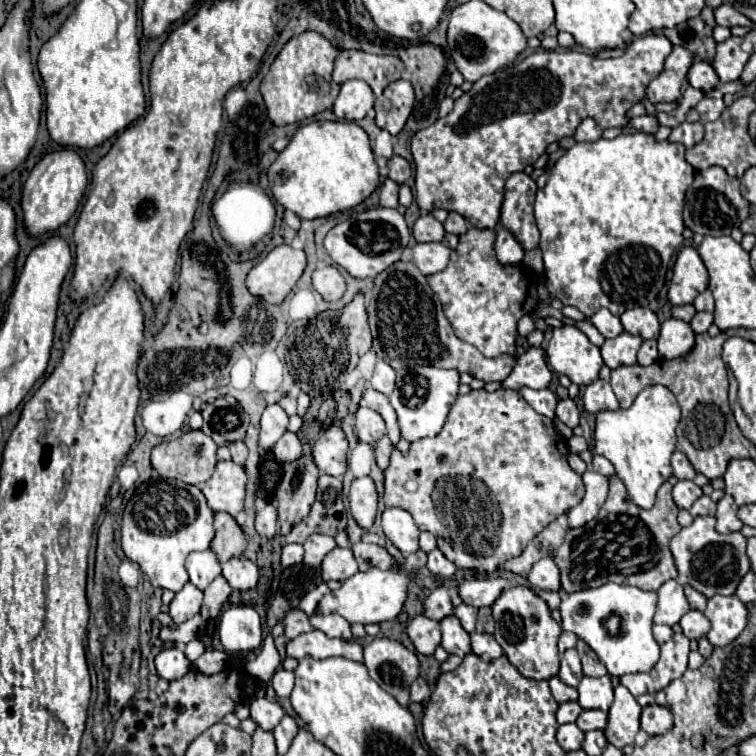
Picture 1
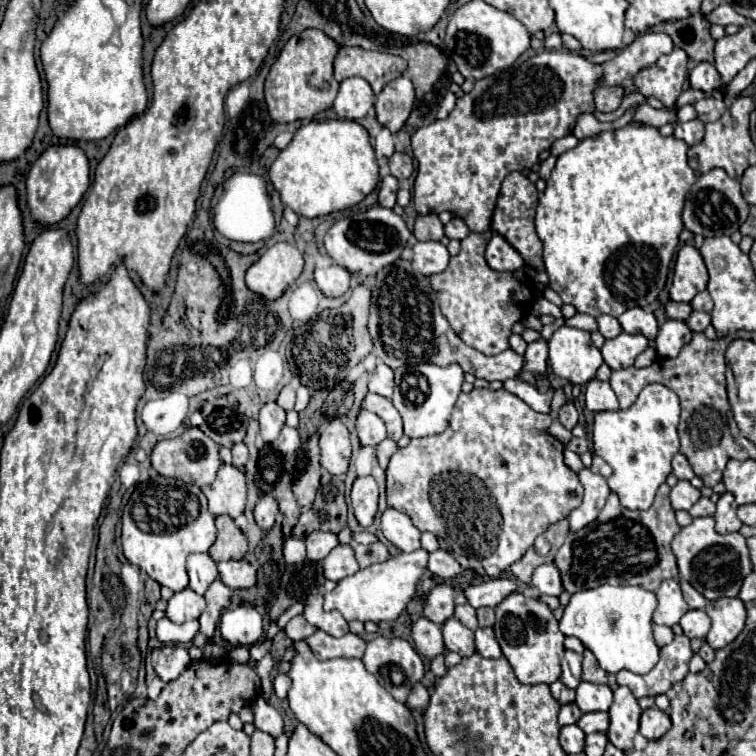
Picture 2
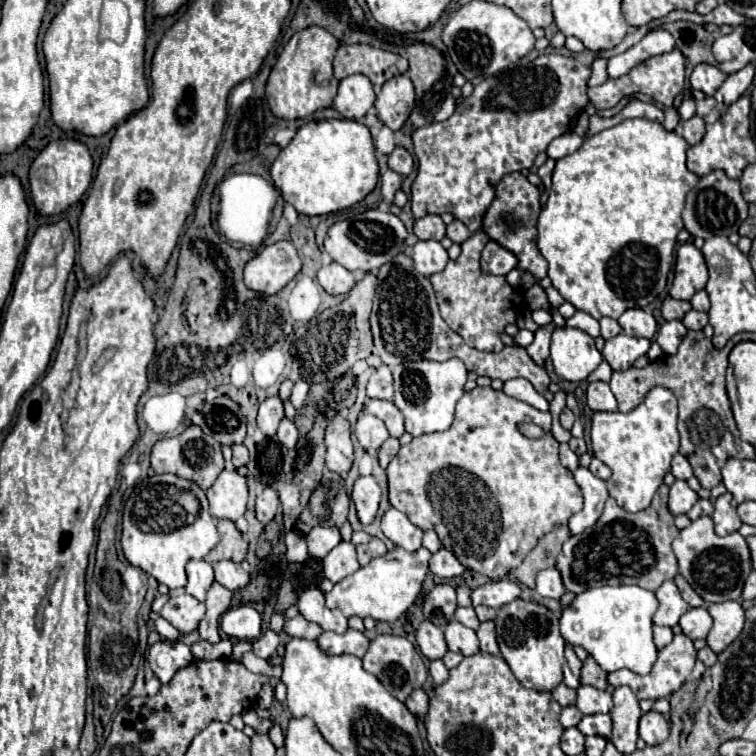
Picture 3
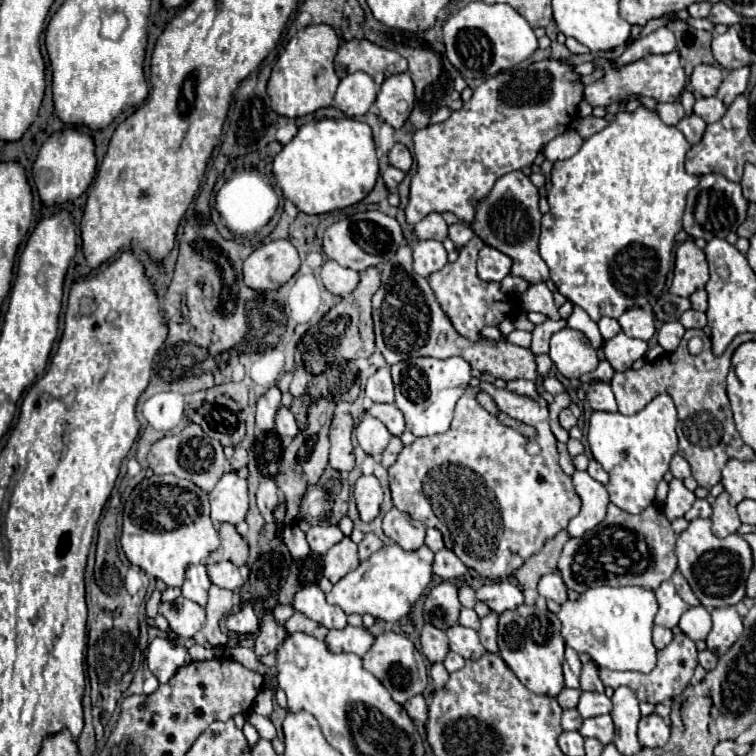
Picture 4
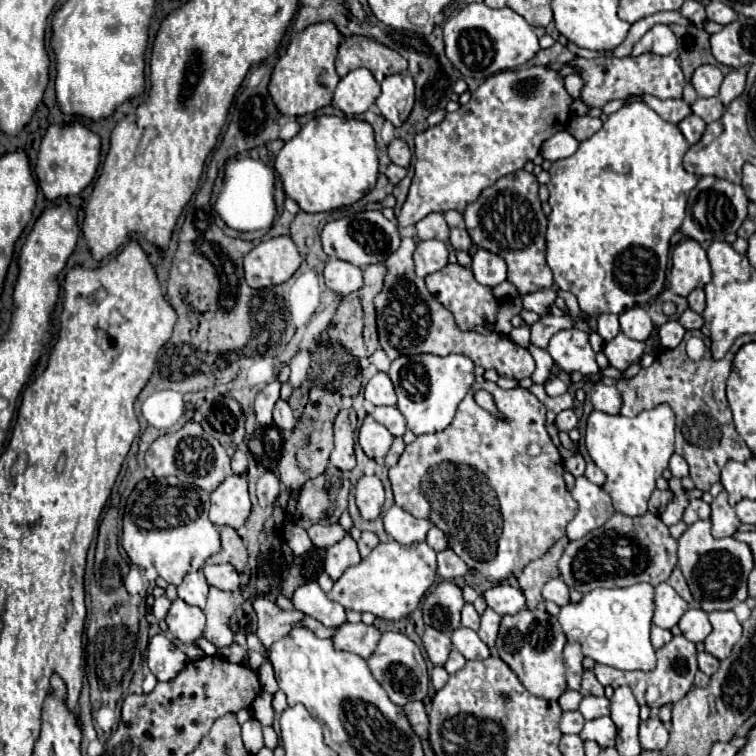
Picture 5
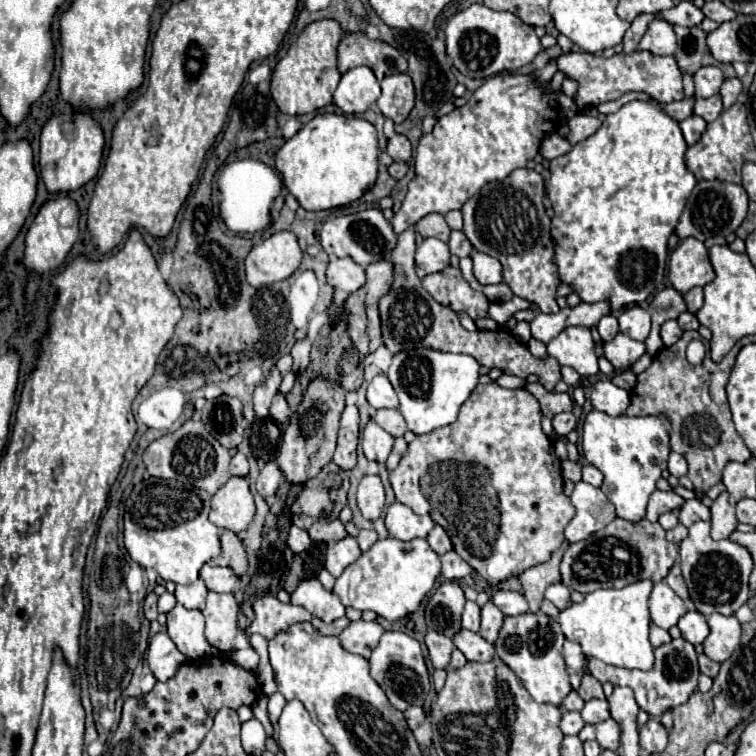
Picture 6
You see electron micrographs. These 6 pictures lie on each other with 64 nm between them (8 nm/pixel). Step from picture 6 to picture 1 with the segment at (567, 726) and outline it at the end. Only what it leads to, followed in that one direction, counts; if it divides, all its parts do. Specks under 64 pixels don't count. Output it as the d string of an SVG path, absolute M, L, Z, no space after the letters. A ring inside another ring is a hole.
M564 702L560 704L558 708L558 724L568 724L568 722L574 722L578 716L580 716L582 708L578 702Z

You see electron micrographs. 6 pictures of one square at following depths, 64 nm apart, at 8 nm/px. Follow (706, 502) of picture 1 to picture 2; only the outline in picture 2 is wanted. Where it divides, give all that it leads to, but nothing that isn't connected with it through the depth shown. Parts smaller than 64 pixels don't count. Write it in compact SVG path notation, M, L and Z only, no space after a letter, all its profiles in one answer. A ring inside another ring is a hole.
M700 498L692 508L690 508L690 516L698 518L698 516L714 516L714 508L716 504L710 498Z

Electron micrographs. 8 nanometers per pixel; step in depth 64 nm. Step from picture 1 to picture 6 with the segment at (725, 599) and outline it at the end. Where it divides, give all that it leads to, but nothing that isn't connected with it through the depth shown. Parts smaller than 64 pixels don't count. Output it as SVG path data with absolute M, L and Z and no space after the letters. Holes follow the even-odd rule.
M708 616L710 634L704 640L704 654L714 662L724 662L740 644L740 622L736 616Z

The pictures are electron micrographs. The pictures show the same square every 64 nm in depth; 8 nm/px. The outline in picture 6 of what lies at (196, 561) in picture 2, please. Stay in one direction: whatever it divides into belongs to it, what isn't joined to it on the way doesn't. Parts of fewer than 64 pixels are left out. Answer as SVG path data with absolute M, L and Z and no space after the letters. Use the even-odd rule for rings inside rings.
M198 578L194 584L190 586L176 586L176 600L188 608L188 610L204 610L204 602L206 602L206 586L204 580Z

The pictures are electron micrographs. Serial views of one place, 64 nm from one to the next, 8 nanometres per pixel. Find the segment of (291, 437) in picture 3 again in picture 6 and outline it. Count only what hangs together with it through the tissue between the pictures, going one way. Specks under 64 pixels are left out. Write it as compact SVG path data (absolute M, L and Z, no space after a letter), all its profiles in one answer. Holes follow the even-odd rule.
M276 392L274 400L272 400L272 406L270 406L270 416L272 416L278 424L286 424L288 418L290 418L290 414L292 414L292 410L290 410L284 394L282 394L282 392Z

